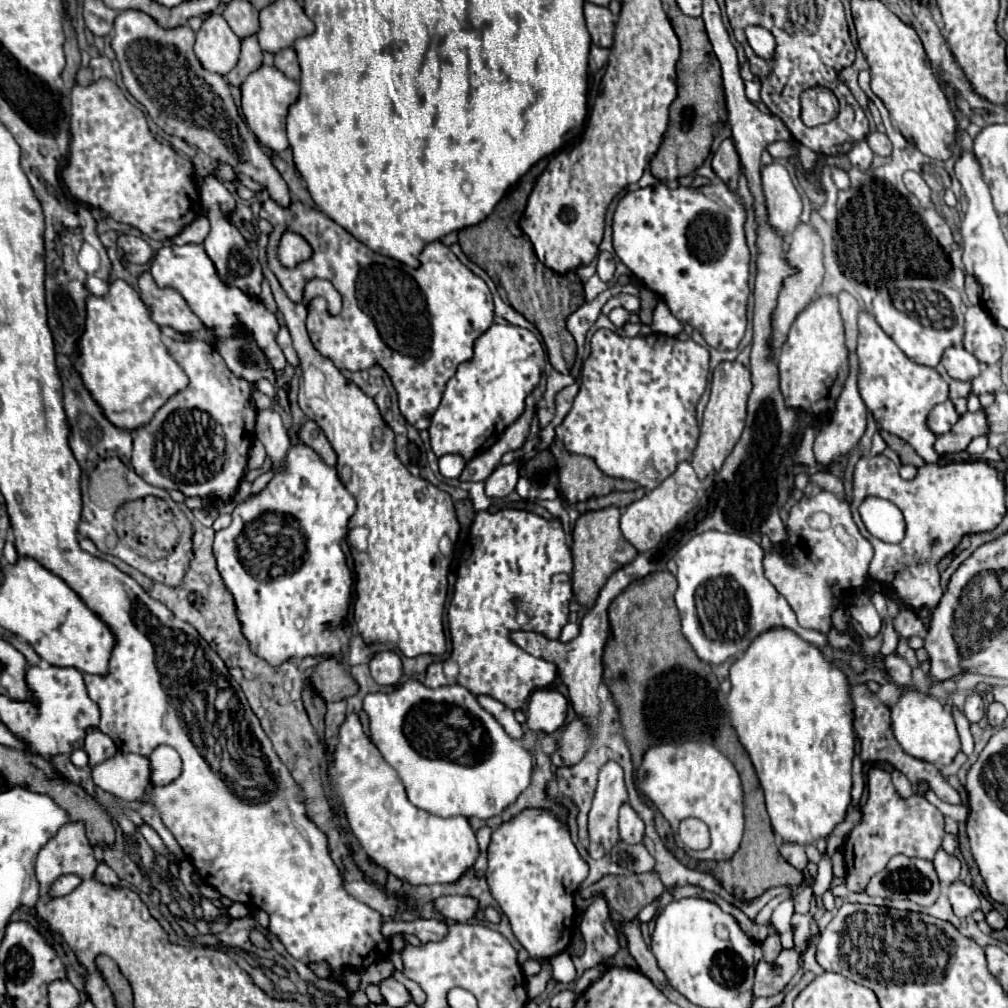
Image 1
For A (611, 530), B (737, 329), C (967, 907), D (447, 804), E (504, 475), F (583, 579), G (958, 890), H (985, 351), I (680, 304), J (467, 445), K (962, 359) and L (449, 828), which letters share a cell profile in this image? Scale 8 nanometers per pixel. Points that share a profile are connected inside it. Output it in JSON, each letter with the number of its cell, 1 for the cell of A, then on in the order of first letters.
{"A":1,"B":2,"C":3,"D":4,"E":5,"F":1,"G":3,"H":6,"I":2,"J":7,"K":8,"L":9}

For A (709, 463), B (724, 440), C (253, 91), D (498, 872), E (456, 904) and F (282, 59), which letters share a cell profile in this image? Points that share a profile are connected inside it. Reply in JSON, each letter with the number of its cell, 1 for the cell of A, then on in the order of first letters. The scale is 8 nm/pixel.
{"A":1,"B":1,"C":2,"D":3,"E":4,"F":5}

